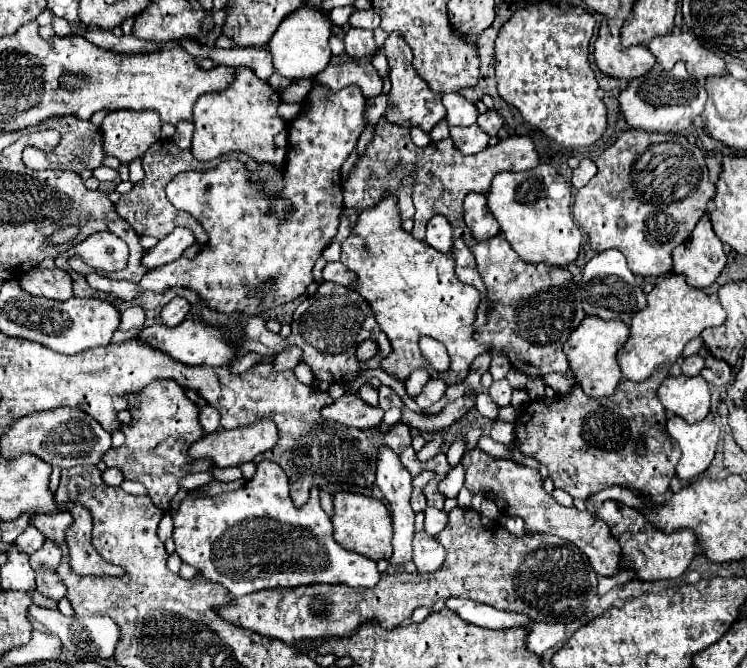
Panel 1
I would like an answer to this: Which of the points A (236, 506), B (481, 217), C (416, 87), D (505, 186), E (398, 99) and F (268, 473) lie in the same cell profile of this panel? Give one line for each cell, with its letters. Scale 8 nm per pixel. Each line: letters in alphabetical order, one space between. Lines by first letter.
A F
B
C E
D

